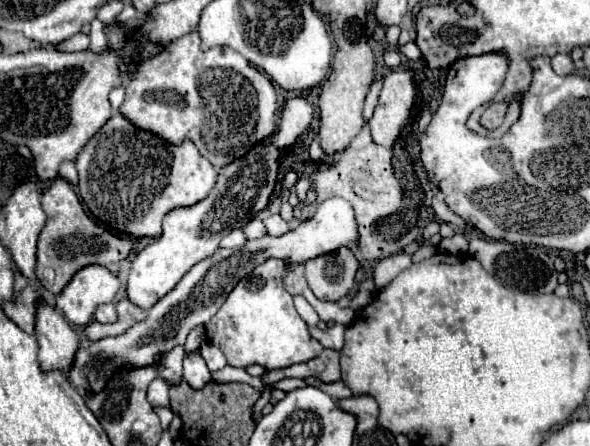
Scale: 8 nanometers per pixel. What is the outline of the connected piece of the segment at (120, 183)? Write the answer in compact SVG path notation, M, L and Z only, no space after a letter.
M115 112L105 122L105 126L81 148L75 166L79 172L79 194L85 206L91 210L91 214L97 216L101 222L113 226L115 230L139 238L157 238L161 234L161 220L169 210L179 206L191 206L203 200L217 180L217 170L195 148L191 140L183 140L183 144L179 146L169 144L161 136L131 124L121 112Z

